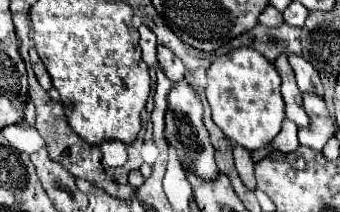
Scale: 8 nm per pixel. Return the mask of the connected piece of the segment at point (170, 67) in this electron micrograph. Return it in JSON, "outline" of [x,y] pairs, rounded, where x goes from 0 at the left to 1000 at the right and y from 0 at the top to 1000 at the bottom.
{"outline":[[[465,217],[465,302],[476,321],[476,340],[506,377],[535,377],[541,368],[541,302],[535,283],[524,283],[524,264],[512,264],[500,236],[488,236],[482,217]]]}

